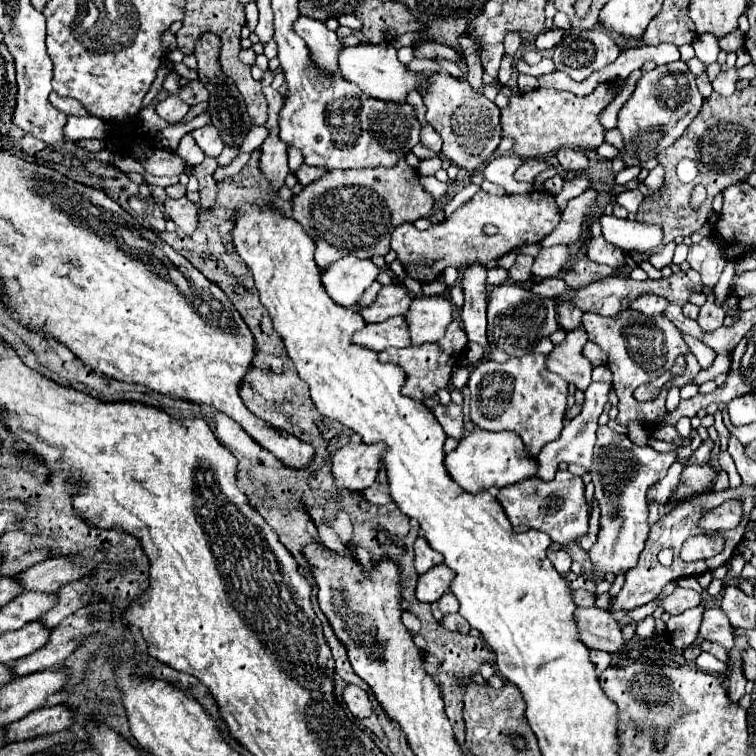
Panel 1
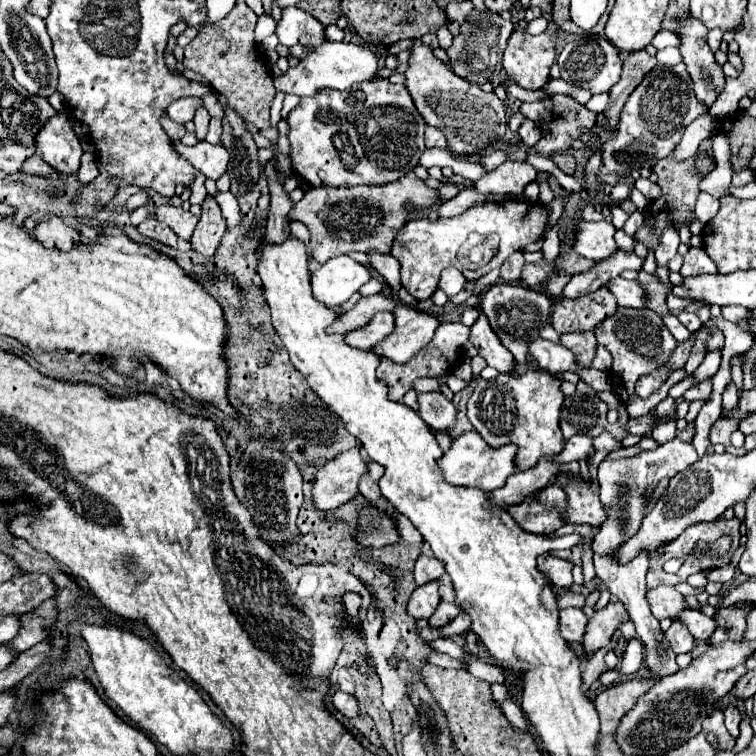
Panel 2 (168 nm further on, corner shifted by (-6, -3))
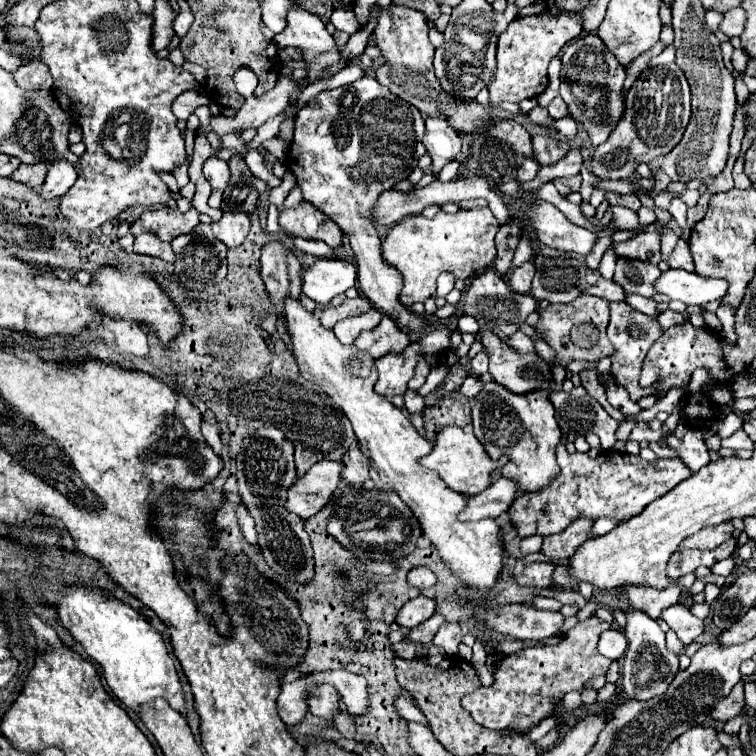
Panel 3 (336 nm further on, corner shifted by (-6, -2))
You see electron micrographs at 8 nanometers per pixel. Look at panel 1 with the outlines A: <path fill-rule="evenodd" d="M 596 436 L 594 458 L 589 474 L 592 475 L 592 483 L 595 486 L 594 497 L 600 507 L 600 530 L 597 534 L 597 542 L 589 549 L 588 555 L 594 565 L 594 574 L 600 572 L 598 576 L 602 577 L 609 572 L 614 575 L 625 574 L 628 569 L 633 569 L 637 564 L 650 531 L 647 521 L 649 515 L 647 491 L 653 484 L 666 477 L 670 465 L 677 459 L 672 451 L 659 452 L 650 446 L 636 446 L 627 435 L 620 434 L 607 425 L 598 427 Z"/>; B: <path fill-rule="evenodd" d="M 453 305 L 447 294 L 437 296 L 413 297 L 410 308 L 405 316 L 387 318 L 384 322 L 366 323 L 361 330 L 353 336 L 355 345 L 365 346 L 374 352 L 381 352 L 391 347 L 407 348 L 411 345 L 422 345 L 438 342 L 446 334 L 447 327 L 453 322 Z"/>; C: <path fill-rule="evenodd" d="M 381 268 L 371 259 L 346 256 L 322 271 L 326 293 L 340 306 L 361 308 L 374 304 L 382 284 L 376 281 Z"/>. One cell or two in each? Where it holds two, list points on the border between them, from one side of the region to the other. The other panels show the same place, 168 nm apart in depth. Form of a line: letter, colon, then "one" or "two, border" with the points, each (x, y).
A: one
B: two, border (405, 316), (408, 330), (412, 344)
C: two, border (375, 281), (363, 292), (358, 302), (359, 307)

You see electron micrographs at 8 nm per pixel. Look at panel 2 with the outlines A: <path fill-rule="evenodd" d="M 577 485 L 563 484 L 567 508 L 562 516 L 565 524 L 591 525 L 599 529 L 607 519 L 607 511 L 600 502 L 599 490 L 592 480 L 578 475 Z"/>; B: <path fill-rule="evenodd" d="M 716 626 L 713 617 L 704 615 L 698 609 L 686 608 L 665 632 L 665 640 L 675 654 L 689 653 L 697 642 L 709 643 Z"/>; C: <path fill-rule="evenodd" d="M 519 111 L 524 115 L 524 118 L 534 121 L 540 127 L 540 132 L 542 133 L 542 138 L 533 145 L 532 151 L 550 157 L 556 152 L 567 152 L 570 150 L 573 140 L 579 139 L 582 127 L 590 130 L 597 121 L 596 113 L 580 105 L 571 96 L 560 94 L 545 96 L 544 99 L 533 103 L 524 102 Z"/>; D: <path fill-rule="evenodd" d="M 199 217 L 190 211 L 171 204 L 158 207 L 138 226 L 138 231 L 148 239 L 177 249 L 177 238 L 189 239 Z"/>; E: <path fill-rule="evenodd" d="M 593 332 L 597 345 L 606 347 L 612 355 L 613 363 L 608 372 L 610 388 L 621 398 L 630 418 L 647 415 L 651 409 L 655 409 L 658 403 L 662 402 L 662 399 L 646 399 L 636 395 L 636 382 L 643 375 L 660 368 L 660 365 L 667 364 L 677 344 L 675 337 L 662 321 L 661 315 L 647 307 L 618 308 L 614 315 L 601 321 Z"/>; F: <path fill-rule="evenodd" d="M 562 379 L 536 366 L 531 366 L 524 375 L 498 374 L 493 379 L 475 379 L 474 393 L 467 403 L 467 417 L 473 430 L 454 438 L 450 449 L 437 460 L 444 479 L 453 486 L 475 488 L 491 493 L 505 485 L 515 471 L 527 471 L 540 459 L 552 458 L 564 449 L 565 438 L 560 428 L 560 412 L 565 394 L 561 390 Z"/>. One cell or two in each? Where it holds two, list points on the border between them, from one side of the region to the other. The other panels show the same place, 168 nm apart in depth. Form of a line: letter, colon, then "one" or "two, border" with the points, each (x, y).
A: one
B: two, border (677, 620), (688, 631), (696, 642)
C: one
D: two, border (152, 213), (165, 224), (177, 237)
E: one
F: two, border (473, 430), (492, 447), (512, 443), (516, 447), (514, 455), (516, 470)

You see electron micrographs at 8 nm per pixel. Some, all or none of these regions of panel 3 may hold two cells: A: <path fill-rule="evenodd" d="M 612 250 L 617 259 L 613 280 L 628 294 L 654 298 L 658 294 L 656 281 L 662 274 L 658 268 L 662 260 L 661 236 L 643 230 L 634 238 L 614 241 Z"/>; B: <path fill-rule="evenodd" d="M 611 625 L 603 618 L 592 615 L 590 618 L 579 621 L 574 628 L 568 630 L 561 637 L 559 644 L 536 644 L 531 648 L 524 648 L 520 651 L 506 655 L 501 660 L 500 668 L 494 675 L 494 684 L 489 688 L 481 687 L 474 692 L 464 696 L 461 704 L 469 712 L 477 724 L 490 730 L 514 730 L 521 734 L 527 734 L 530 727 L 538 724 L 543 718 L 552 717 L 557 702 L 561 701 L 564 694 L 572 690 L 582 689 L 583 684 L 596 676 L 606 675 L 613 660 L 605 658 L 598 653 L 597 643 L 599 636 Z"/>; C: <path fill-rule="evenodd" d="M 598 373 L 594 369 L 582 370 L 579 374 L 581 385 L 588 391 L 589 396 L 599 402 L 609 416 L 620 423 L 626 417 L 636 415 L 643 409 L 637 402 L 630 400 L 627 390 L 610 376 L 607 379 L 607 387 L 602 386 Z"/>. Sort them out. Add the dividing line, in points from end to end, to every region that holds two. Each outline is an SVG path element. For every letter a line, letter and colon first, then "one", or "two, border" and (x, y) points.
A: two, border (617, 259), (639, 259), (657, 265)
B: one
C: two, border (606, 387), (607, 401), (625, 417)

